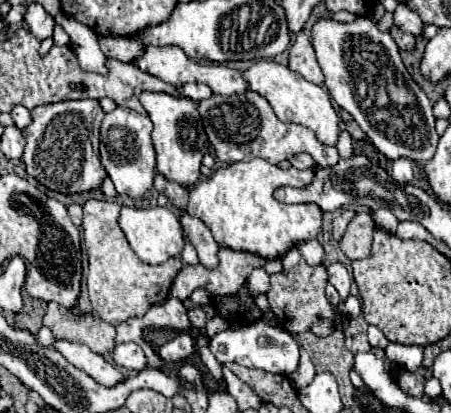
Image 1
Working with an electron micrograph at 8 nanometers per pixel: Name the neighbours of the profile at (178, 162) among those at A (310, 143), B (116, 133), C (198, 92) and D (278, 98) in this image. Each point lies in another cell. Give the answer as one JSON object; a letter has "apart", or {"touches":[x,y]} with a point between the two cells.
{"A":{"touches":[203,124]},"B":{"touches":[151,140]},"C":{"touches":[189,97]},"D":"apart"}

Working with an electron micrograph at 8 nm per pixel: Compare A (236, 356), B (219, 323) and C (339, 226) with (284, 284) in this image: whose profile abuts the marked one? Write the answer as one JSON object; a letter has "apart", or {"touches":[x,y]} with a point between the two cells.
{"A":{"touches":[285,330]},"B":"apart","C":"apart"}

